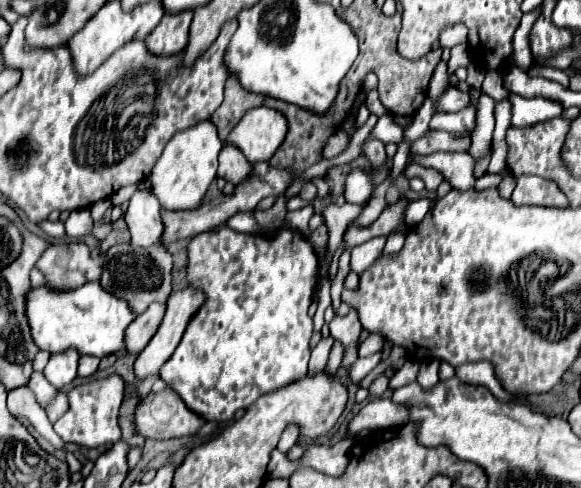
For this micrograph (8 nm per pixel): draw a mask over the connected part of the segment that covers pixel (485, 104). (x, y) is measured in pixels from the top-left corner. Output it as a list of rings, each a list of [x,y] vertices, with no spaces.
[[[481,94],[479,104],[477,104],[477,124],[471,134],[473,142],[471,142],[471,150],[469,150],[469,154],[475,158],[481,158],[481,156],[485,156],[485,152],[489,152],[491,138],[493,138],[493,126],[495,126],[493,106],[495,106],[495,100]]]

